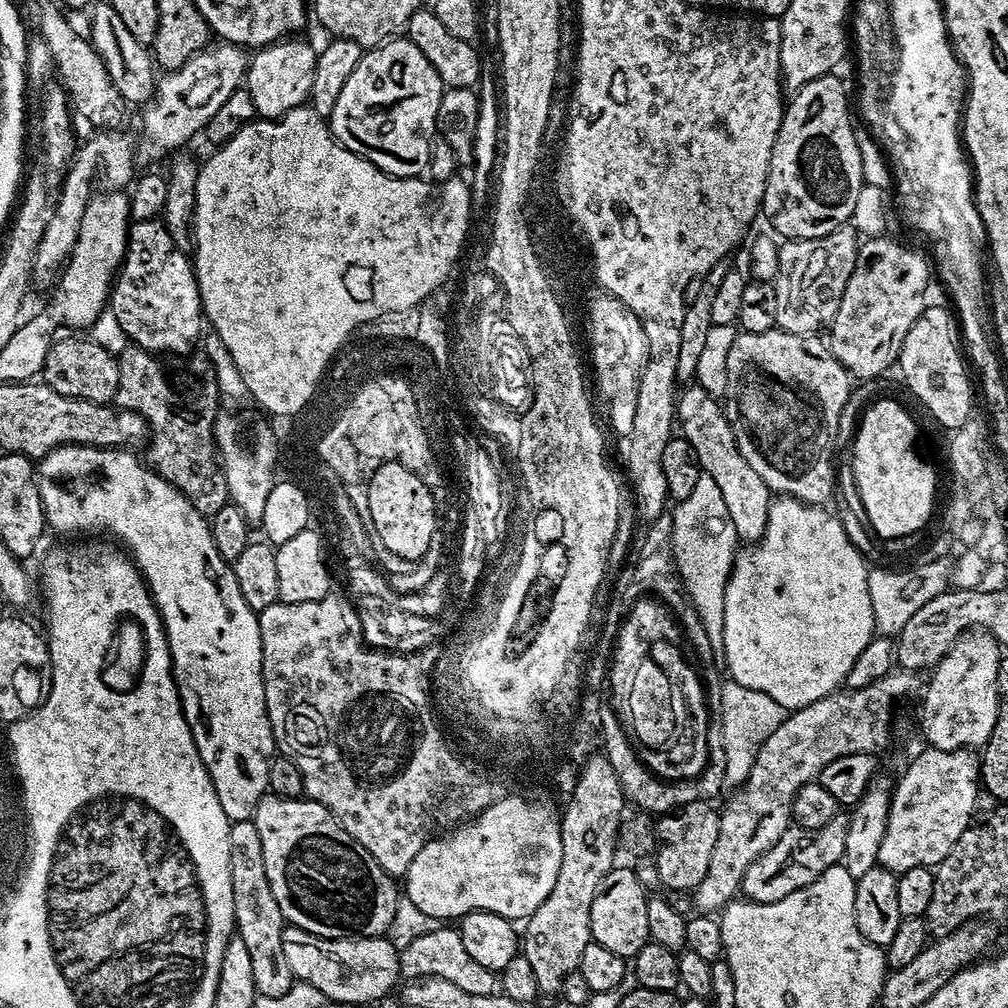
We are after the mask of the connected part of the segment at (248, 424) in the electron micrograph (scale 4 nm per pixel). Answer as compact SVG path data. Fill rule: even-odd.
M217 411L214 438L216 454L222 474L226 478L228 498L231 503L246 514L249 525L259 525L262 513L266 511L266 498L274 483L272 467L276 464L276 436L272 428L263 420L263 415L255 416L252 412Z

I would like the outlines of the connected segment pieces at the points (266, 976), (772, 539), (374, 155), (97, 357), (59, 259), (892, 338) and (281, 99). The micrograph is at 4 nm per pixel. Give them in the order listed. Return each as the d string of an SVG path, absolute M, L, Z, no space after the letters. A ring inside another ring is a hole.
M255 819L234 820L230 826L230 886L234 886L234 918L235 931L246 942L246 950L250 954L250 963L254 969L254 986L261 997L273 1000L292 989L294 977L290 965L286 962L285 951L282 950L282 936L286 921L282 910L278 910L278 902L274 902L274 890L270 890L270 882L266 878L266 858L262 858L262 838L258 835Z
M780 496L773 499L770 506L770 518L766 522L766 534L755 542L741 547L736 559L732 562L732 573L726 582L726 602L724 603L724 646L722 660L728 663L728 676L734 683L749 687L752 690L768 694L785 710L795 710L810 706L810 702L818 702L818 698L826 698L831 692L837 691L845 683L850 668L854 666L859 654L877 635L874 606L870 602L868 589L868 573L870 564L860 557L854 541L848 537L844 524L836 516L827 512L827 507L818 504L803 504L793 496Z
M393 38L361 55L354 74L342 86L330 117L336 141L370 161L387 176L416 178L432 156L438 102L444 93L438 70L426 62L422 50L406 38Z
M68 334L65 340L56 338L48 345L42 373L43 383L58 394L78 398L86 402L112 404L118 390L118 359L113 353L102 350L91 338L79 340L79 335Z
M97 131L88 141L81 143L76 149L76 157L72 165L64 173L64 180L58 189L50 214L50 222L46 222L46 230L42 234L42 242L38 242L38 250L34 254L32 279L36 284L44 284L52 271L55 273L67 261L72 252L74 242L78 238L78 226L82 224L82 214L86 214L88 201L93 199L92 183L99 174L112 190L124 190L133 183L132 144L119 131Z
M881 234L878 236L867 237L861 243L858 250L858 258L854 266L854 274L850 274L850 282L846 286L846 294L842 294L842 302L838 306L838 314L832 320L830 325L830 333L832 332L832 340L830 339L830 347L834 358L847 370L853 377L861 376L862 379L868 380L871 376L880 376L888 367L895 365L900 359L900 351L902 350L902 342L906 342L906 334L910 334L910 326L914 326L917 318L923 314L926 307L924 301L924 291L928 288L928 266L930 270L930 260L927 255L923 256L916 248L911 248L908 244L903 244L900 240L895 240L889 234Z
M285 38L275 44L265 44L253 51L248 61L246 87L254 102L257 117L279 120L290 110L307 105L310 86L314 86L314 66L317 49L300 38Z

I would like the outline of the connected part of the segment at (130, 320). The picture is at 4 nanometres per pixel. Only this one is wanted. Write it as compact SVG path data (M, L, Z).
M163 219L135 221L129 227L124 261L116 273L110 293L110 310L118 317L122 330L126 330L129 341L137 348L145 348L147 352L184 358L195 349L192 348L195 344L197 347L201 343L202 309L194 264L189 253L174 246L174 238L170 238L170 230L166 230Z

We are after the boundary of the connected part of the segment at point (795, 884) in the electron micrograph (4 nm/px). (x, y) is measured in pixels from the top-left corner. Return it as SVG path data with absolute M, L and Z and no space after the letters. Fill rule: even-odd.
M839 810L825 825L817 829L804 829L797 826L789 826L770 846L770 850L750 863L741 880L741 893L748 896L747 899L754 904L778 902L786 898L786 894L794 894L794 890L802 890L810 886L830 866L841 863L846 850L847 826L850 816L847 811Z

